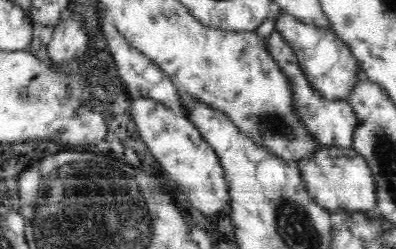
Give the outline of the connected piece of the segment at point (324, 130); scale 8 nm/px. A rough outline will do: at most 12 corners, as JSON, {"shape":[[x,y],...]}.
{"shape":[[273,31],[268,53],[286,78],[292,114],[318,146],[350,148],[356,118],[310,83]]}

